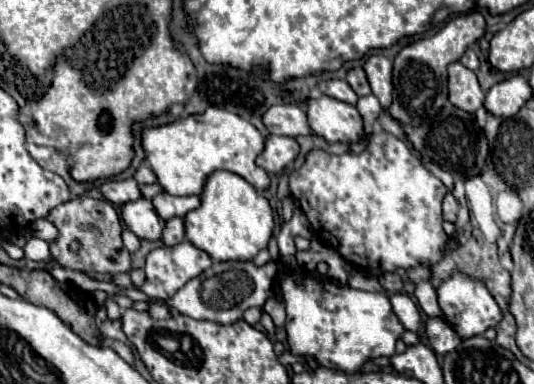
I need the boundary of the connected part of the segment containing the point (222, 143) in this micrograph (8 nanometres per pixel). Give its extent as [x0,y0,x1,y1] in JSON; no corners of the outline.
[143,106,271,196]

